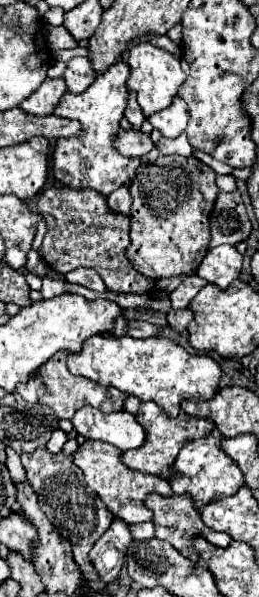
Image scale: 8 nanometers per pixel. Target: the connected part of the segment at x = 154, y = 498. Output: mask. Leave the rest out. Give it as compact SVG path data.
M150 493L144 501L154 511L156 537L172 543L178 553L186 559L190 555L190 547L194 547L194 539L202 535L202 517L200 509L194 507L190 495L170 495L162 497L158 493Z

